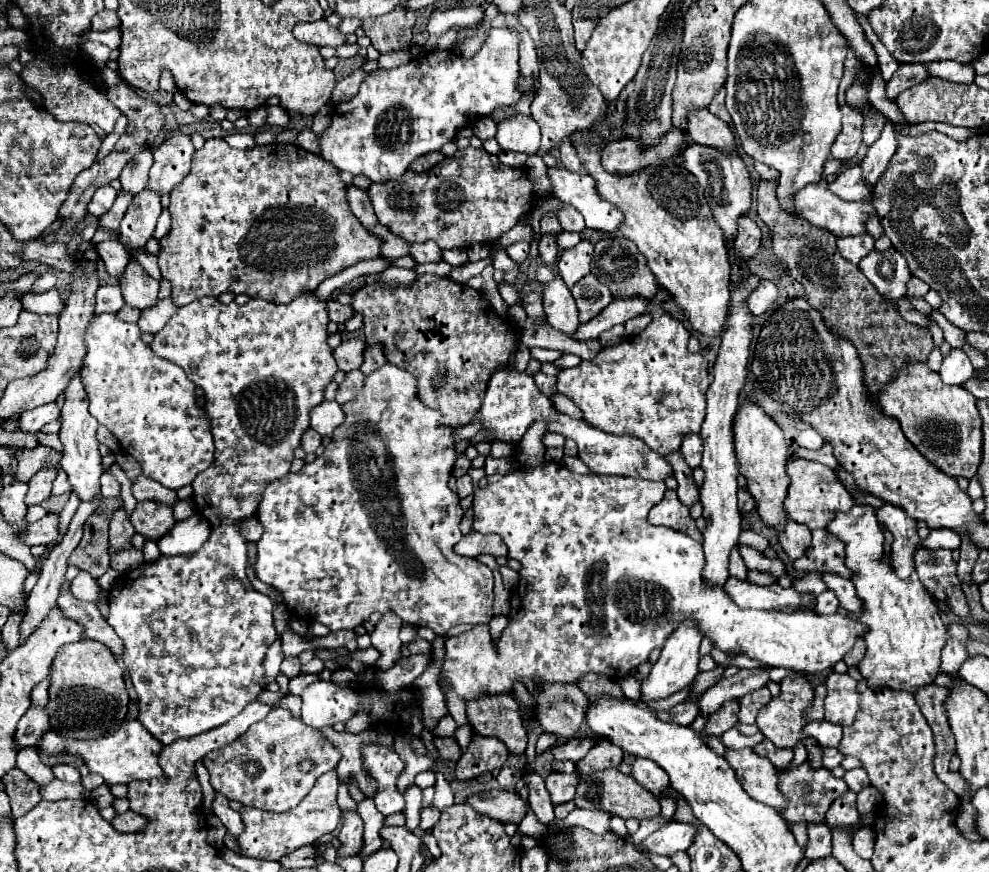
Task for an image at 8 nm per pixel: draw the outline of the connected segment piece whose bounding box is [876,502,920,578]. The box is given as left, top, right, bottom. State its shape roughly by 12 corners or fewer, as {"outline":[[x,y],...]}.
{"outline":[[894,504],[878,508],[878,522],[892,532],[898,576],[914,570],[920,544],[916,520]]}

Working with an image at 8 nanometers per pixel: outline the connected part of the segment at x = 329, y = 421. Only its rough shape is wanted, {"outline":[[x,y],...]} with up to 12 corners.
{"outline":[[324,400],[310,414],[310,426],[320,436],[332,436],[344,424],[338,402]]}

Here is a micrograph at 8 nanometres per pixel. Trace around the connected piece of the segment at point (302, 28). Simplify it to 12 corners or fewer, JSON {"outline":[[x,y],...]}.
{"outline":[[324,20],[298,22],[294,36],[314,46],[340,46],[346,36]]}

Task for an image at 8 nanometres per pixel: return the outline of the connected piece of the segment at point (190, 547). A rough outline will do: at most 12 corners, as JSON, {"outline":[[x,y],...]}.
{"outline":[[202,514],[174,524],[158,540],[164,556],[188,556],[210,538]]}

